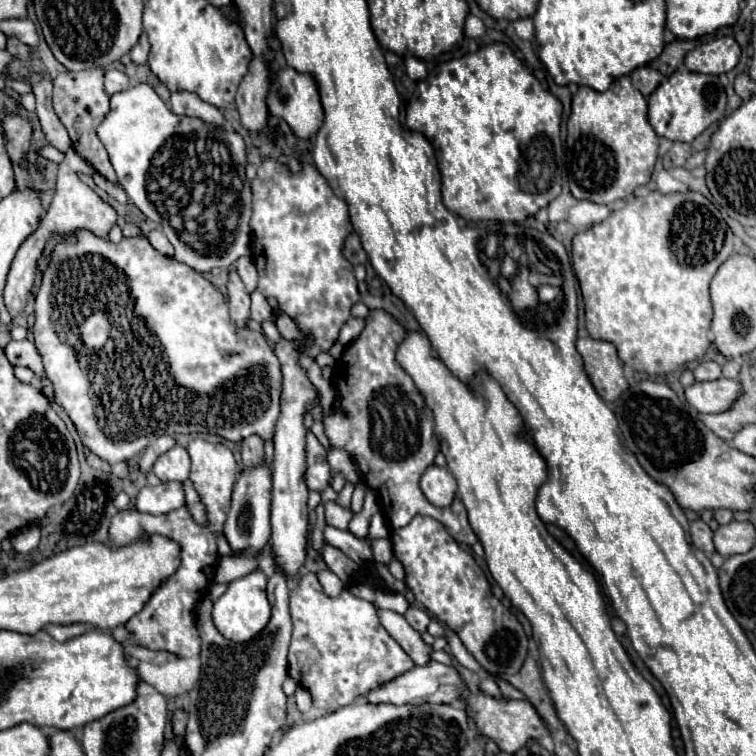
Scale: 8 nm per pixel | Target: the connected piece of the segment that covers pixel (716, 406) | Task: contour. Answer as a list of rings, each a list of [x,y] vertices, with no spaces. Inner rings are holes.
[[[719,378],[713,382],[695,382],[685,388],[687,402],[701,414],[721,414],[733,408],[737,398],[743,394],[739,380]]]

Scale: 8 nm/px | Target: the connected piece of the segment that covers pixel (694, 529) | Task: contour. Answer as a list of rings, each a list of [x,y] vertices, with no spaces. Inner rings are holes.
[[[703,520],[691,522],[691,536],[693,536],[693,546],[695,546],[695,548],[703,550],[705,554],[713,554],[713,552],[715,552],[713,530],[711,530]]]

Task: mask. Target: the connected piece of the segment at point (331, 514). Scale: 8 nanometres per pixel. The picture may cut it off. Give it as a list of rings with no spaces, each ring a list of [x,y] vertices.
[[[325,502],[325,518],[327,518],[329,526],[335,526],[339,530],[347,530],[347,526],[353,518],[353,512],[351,512],[351,508],[343,508],[335,502]]]

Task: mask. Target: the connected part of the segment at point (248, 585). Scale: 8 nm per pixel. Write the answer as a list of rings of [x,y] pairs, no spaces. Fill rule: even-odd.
[[[255,570],[249,576],[243,576],[241,580],[235,580],[229,584],[227,592],[213,604],[213,622],[217,630],[233,642],[245,642],[257,636],[271,618],[271,604],[267,600],[267,576],[263,570]]]

